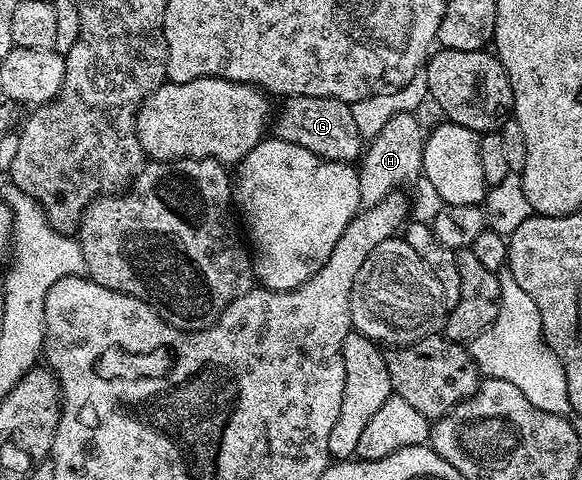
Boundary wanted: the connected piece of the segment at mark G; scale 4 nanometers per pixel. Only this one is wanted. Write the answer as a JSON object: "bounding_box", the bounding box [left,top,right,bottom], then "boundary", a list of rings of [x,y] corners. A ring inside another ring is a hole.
{"bounding_box":[272,96,364,164],"boundary":[[[291,96],[281,101],[282,109],[277,109],[272,120],[272,132],[284,142],[304,146],[325,160],[348,164],[357,161],[364,151],[364,141],[360,130],[356,130],[356,121],[352,119],[349,104],[336,98],[319,96]]]}

